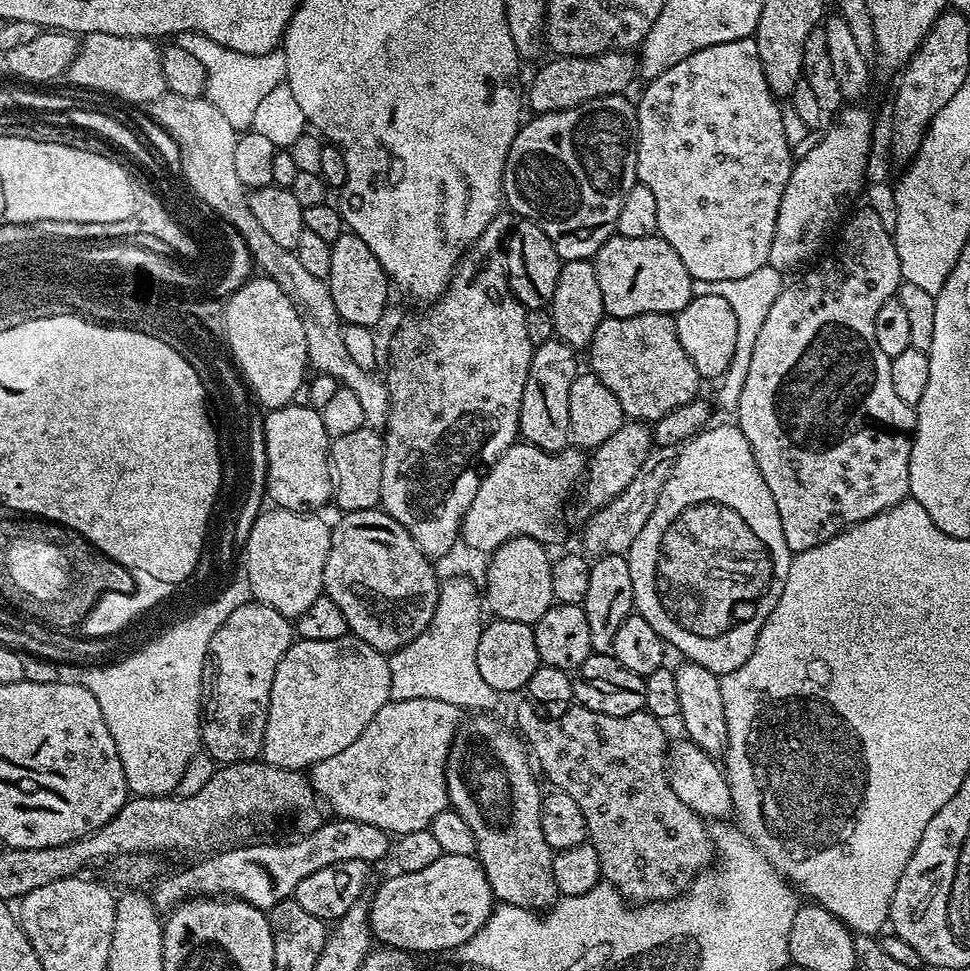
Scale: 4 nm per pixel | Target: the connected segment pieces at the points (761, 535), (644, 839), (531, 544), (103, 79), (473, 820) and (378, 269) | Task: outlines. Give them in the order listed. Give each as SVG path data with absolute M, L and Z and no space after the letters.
M735 423L720 424L717 428L709 426L677 451L672 469L666 478L666 486L662 486L662 494L658 494L658 506L654 506L654 514L646 518L646 526L642 526L638 538L634 538L634 542L628 547L626 559L630 566L630 582L634 582L635 611L646 618L646 622L650 622L654 630L658 630L665 645L672 647L673 644L684 660L692 660L698 666L704 666L706 670L717 674L733 672L748 661L770 610L778 606L778 598L782 598L782 590L786 586L786 574L790 574L793 555L786 546L786 534L782 534L782 518L778 518L774 494L770 494L766 478L762 478L762 470L758 470L758 462L754 462L754 454L750 442L746 442L746 434L742 434Z
M523 703L516 708L519 735L526 741L534 760L536 755L535 763L538 768L540 763L551 787L570 794L578 802L586 818L588 840L598 850L600 875L607 883L617 890L629 888L636 899L633 901L663 902L681 891L680 884L687 885L709 867L708 859L711 861L714 856L709 829L708 832L704 829L705 821L686 807L668 785L665 725L661 721L647 710L629 716L611 716L579 706L565 707L561 716L548 717L540 713L543 711L535 703Z
M515 536L491 553L488 589L483 589L482 596L486 601L487 611L489 608L495 619L535 625L542 614L546 614L546 610L552 607L552 560L544 548L547 547L533 536Z
M87 33L79 41L74 62L67 70L66 80L77 84L80 88L89 88L92 92L105 92L108 96L121 96L122 99L129 100L132 104L151 105L152 101L157 100L166 91L166 81L160 61L161 49L156 48L156 44L155 39L146 36Z
M491 715L473 716L476 717L468 725L465 723L452 737L452 749L448 751L448 765L444 768L451 811L457 812L470 826L476 839L475 855L484 867L484 873L492 887L493 897L499 903L513 904L529 910L551 909L560 896L558 886L554 886L554 866L552 865L554 850L546 842L546 838L542 838L540 825L542 791L540 792L535 778L532 777L533 765L526 755L525 745L515 735L512 737L506 729L499 728L488 717Z
M351 234L339 236L332 244L330 254L330 274L326 281L328 293L334 302L336 312L344 324L357 324L372 328L384 316L384 307L388 304L390 281L384 268L374 258L370 246L362 238Z

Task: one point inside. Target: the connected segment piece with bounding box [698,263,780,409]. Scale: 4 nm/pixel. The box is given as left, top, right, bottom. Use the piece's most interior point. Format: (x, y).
(752, 296)

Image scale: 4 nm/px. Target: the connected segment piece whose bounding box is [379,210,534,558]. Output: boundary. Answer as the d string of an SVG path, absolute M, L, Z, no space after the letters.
M501 210L478 234L478 238L468 251L460 257L452 279L449 280L447 288L431 301L430 306L424 312L424 316L412 316L392 336L388 344L388 422L384 437L384 461L382 462L382 494L380 495L379 507L388 513L394 522L398 522L414 538L417 546L424 551L425 556L437 558L444 556L455 544L458 544L460 535L460 523L464 521L466 510L470 502L474 502L474 494L478 494L478 486L482 470L487 469L496 461L501 454L517 443L520 431L520 403L526 386L526 378L532 361L532 350L534 345L530 342L530 334L526 334L526 309L518 302L512 288L508 285L508 273L506 271L506 248L505 240L514 224L514 216L511 211Z

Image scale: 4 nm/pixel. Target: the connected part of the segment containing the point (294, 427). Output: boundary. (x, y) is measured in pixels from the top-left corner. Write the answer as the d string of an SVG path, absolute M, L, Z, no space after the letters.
M296 404L267 413L262 431L268 455L266 496L277 508L320 510L334 496L334 481L330 463L330 437L323 415L317 409Z

